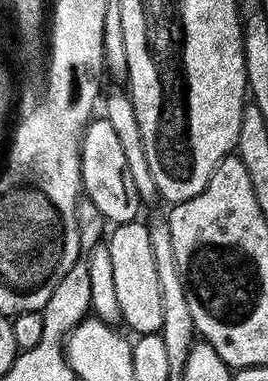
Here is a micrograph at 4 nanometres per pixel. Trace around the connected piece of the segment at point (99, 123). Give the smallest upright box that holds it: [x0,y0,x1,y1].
[80,116,142,224]

